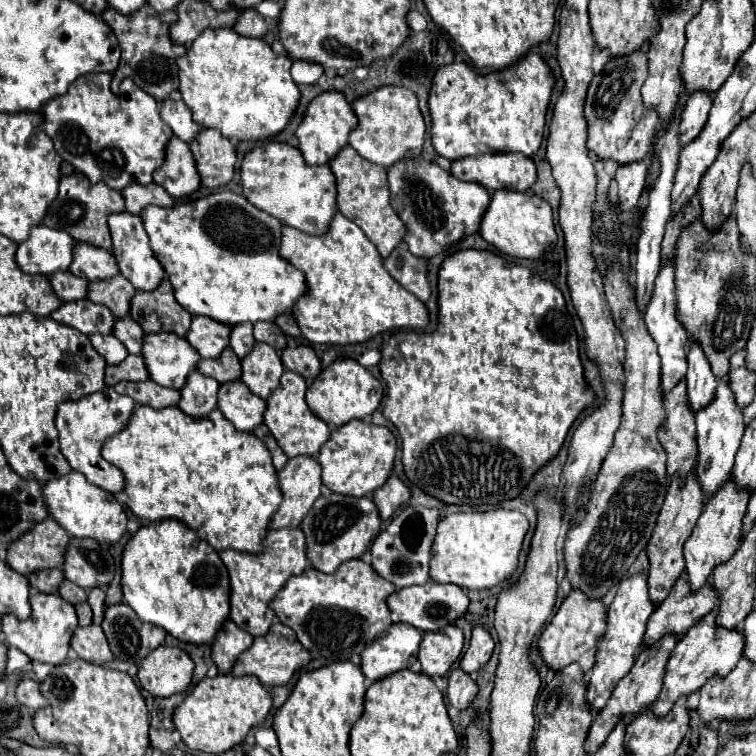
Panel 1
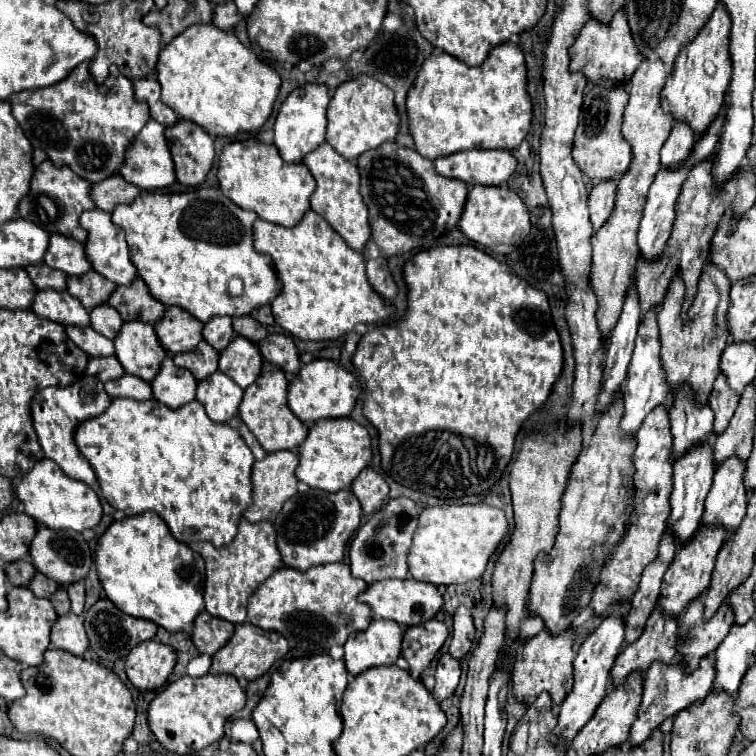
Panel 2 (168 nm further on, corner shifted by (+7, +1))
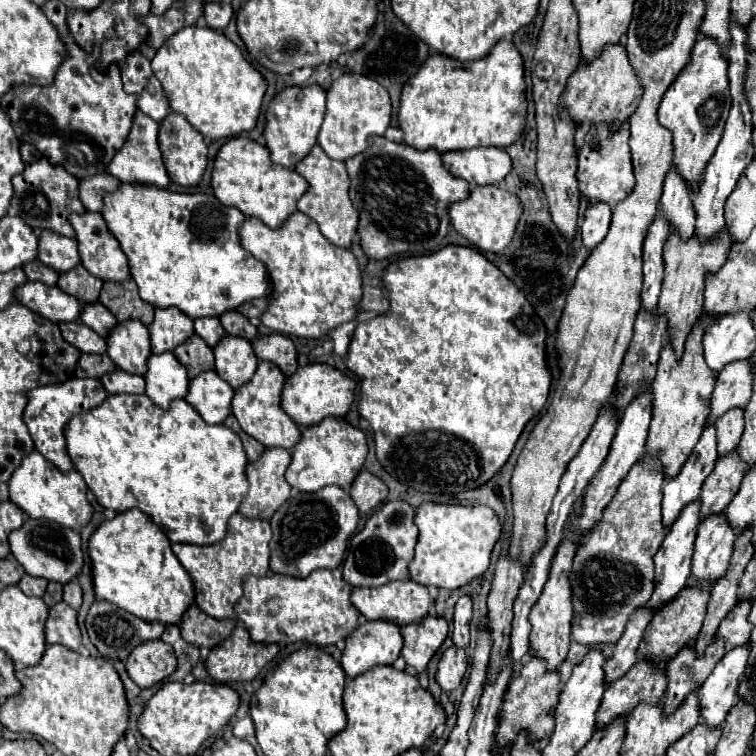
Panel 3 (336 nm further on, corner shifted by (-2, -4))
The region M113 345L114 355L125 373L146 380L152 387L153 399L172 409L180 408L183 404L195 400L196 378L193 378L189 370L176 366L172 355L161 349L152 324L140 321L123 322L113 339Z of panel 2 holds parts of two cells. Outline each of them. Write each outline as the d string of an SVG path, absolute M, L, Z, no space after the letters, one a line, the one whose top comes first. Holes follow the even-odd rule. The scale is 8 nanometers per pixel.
M131 321L123 322L121 328L113 339L114 355L125 373L132 374L137 378L143 378L150 383L156 377L161 359L171 357L171 354L165 353L159 342L157 342L156 331L153 330L152 324L146 322Z
M172 356L161 359L159 371L149 385L153 399L168 408L180 408L183 404L193 402L196 397L196 378L189 370L176 366Z

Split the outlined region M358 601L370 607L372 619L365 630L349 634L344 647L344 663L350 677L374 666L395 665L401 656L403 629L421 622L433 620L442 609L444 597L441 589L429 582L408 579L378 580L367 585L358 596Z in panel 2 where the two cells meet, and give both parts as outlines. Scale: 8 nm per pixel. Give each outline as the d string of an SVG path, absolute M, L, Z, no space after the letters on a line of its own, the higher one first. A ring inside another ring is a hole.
M409 576L408 579L378 580L367 585L364 592L358 596L358 601L370 607L372 617L397 622L400 627L420 625L421 622L433 620L442 609L444 597L441 589L429 582L420 582Z
M372 617L365 630L349 634L343 660L350 677L374 666L395 665L401 656L403 629L397 622Z

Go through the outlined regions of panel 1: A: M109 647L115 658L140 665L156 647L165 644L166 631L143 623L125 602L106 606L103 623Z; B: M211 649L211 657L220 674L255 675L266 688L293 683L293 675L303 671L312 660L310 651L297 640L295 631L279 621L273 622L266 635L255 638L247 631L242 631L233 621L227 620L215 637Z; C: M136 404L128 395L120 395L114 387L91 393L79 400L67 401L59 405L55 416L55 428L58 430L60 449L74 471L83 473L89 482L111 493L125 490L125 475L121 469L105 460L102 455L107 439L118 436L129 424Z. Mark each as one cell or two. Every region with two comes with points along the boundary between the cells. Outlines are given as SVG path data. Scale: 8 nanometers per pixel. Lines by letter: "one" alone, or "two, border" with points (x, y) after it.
A: one
B: two, border (255, 638), (250, 646), (236, 659), (232, 666), (232, 672)
C: one

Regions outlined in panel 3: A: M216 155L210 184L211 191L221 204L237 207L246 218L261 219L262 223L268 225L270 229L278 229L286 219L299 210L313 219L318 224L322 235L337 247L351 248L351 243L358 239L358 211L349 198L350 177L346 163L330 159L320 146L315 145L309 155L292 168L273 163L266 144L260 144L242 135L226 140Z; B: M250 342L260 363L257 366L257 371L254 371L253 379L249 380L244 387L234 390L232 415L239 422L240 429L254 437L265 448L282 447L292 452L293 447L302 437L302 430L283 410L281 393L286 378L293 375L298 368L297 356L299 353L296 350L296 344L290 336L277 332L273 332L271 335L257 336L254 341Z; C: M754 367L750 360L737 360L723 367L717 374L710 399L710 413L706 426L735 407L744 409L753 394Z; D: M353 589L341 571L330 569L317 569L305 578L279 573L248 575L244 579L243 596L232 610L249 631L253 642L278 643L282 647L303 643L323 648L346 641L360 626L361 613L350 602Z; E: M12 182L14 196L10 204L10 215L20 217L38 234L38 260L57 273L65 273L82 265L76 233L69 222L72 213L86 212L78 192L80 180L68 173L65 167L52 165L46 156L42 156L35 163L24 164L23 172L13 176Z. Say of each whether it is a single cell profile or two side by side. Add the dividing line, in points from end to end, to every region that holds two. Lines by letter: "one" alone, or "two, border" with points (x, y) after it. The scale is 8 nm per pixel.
A: two, border (294, 167), (307, 183), (307, 189), (296, 202), (298, 209)
B: two, border (259, 361), (269, 360), (274, 362), (286, 377)
C: one
D: one
E: two, border (37, 233), (41, 229), (48, 229), (75, 239)

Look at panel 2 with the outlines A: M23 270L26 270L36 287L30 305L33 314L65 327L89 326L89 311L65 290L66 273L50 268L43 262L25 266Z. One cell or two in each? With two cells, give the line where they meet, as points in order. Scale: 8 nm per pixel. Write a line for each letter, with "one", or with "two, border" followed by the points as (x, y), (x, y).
A: two, border (36, 289), (45, 289), (47, 287), (59, 290), (64, 289)

